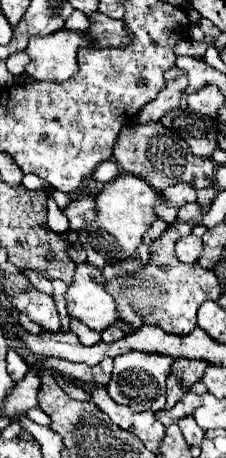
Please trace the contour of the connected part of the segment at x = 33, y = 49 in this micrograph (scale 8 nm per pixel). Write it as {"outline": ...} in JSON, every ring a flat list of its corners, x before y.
{"outline":[[58,30,50,36,32,36,26,48,30,64,24,72,38,82,48,80,60,84,76,76,76,52,86,44,90,44,90,40,78,36,74,30]]}

